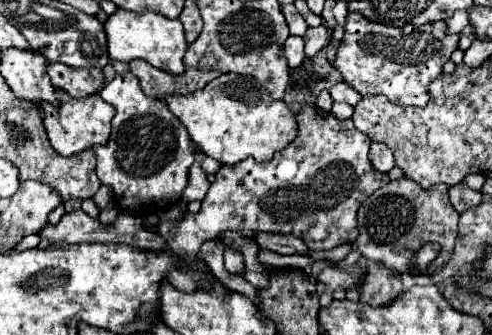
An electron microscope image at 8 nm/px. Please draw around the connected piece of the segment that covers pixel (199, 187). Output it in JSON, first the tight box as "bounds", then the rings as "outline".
{"bounds":[184,147,210,201],"outline":[[[196,147],[196,161],[194,165],[190,167],[190,177],[188,177],[188,185],[184,189],[184,199],[186,201],[194,201],[194,199],[204,199],[208,187],[210,187],[210,181],[206,179],[206,171],[200,167],[200,161],[202,161],[202,151]]]}

